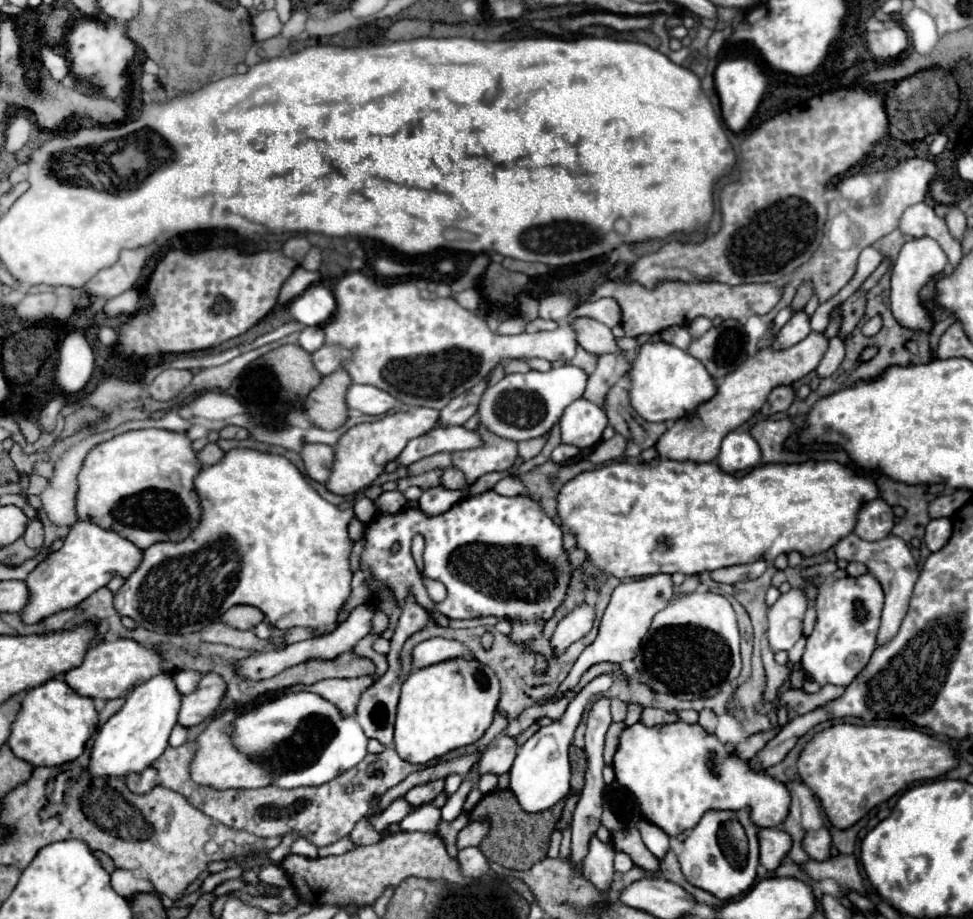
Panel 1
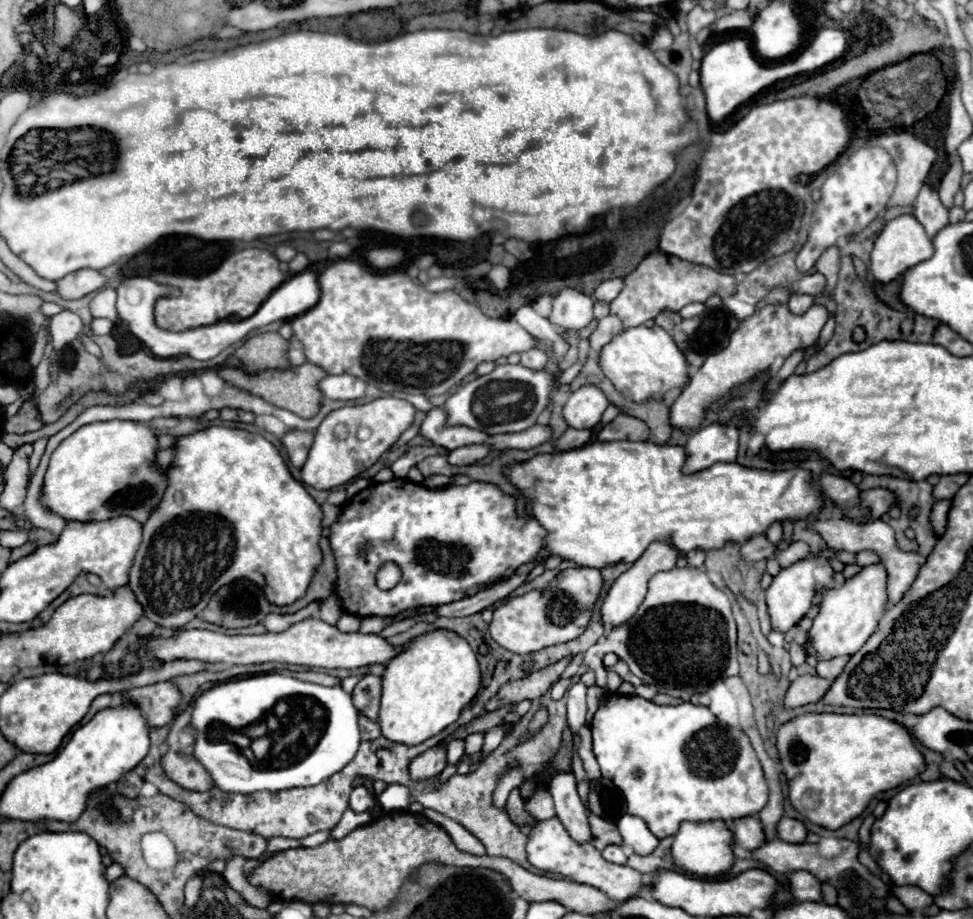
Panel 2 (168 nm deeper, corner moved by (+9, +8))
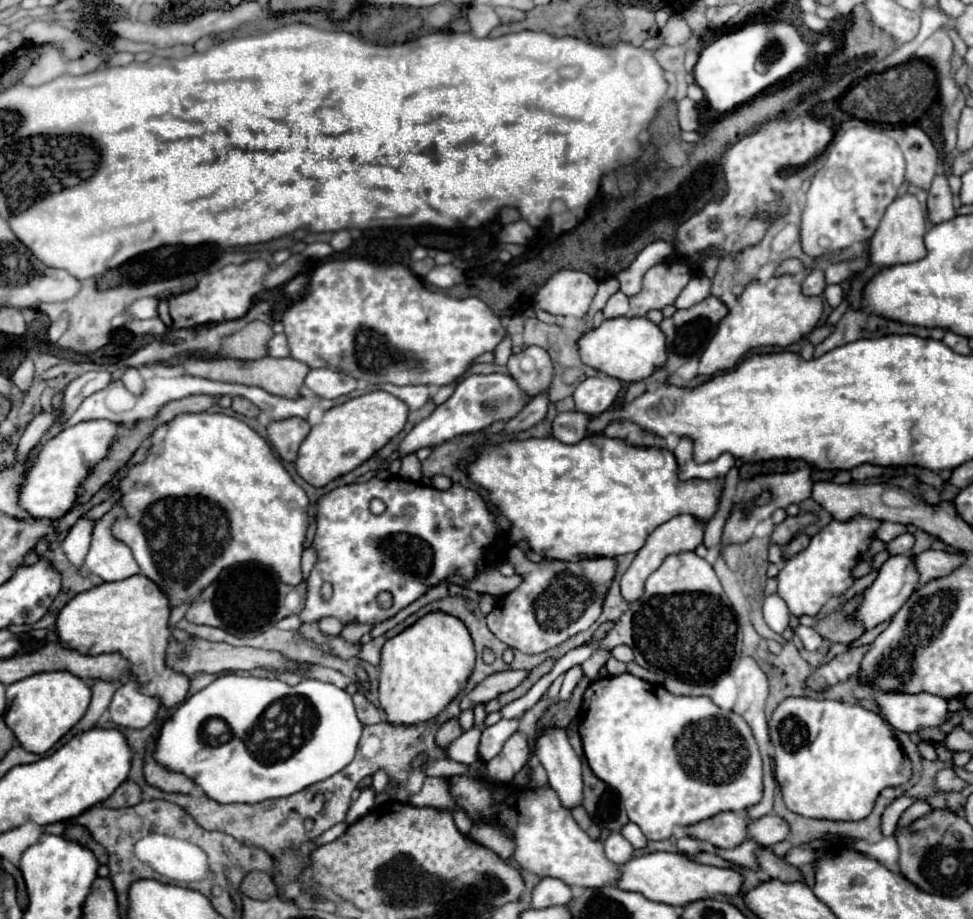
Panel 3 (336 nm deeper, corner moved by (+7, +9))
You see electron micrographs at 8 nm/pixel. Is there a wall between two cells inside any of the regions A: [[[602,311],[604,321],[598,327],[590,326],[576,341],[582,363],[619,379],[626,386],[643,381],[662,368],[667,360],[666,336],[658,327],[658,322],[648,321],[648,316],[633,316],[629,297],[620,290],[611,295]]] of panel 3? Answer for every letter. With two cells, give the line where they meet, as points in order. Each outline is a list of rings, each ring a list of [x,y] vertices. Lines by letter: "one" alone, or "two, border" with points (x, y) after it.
A: two, border (631, 315), (617, 316), (604, 318)

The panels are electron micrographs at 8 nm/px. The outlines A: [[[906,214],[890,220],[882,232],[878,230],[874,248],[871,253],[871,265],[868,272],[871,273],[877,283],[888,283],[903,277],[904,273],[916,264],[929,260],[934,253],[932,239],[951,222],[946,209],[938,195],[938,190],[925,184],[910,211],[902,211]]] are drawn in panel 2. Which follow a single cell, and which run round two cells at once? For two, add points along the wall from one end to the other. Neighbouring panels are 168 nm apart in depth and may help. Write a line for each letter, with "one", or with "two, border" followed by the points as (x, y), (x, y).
A: two, border (910, 211), (911, 215), (931, 239)

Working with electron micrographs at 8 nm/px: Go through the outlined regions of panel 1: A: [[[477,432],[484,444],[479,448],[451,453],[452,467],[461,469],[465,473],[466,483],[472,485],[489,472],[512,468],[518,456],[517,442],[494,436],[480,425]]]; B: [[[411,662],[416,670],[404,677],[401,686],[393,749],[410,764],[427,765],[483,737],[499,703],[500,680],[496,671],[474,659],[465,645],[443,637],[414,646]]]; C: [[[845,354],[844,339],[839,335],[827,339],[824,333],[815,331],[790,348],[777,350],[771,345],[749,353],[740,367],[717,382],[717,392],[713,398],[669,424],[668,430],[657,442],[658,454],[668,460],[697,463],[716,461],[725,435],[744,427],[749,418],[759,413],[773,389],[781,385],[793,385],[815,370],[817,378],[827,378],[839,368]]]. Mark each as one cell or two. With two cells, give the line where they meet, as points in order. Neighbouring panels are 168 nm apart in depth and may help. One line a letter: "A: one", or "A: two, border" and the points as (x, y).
A: one
B: two, border (471, 657), (452, 657), (416, 669)
C: two, border (829, 339), (826, 350), (816, 369)

